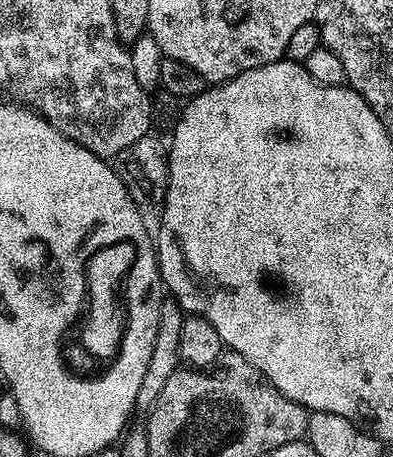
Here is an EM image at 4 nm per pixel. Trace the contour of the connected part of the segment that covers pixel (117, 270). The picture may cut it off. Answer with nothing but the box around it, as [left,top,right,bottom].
[85,244,141,356]

